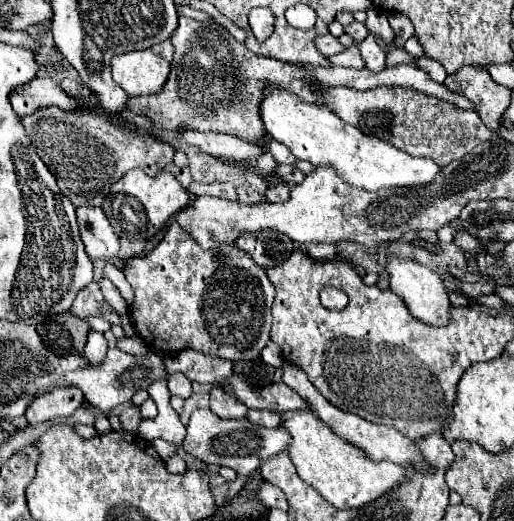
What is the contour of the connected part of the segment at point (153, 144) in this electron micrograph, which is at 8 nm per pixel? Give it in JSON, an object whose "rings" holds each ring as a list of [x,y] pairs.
{"rings":[[[95,95],[83,101],[83,105],[85,109],[77,113],[49,107],[41,109],[35,115],[21,117],[29,139],[37,147],[39,157],[55,175],[59,189],[75,207],[99,207],[111,185],[117,183],[131,169],[141,169],[147,175],[155,177],[159,171],[165,169],[165,165],[173,161],[175,149],[171,145],[123,131],[119,125],[119,117],[105,113],[97,105]]]}

